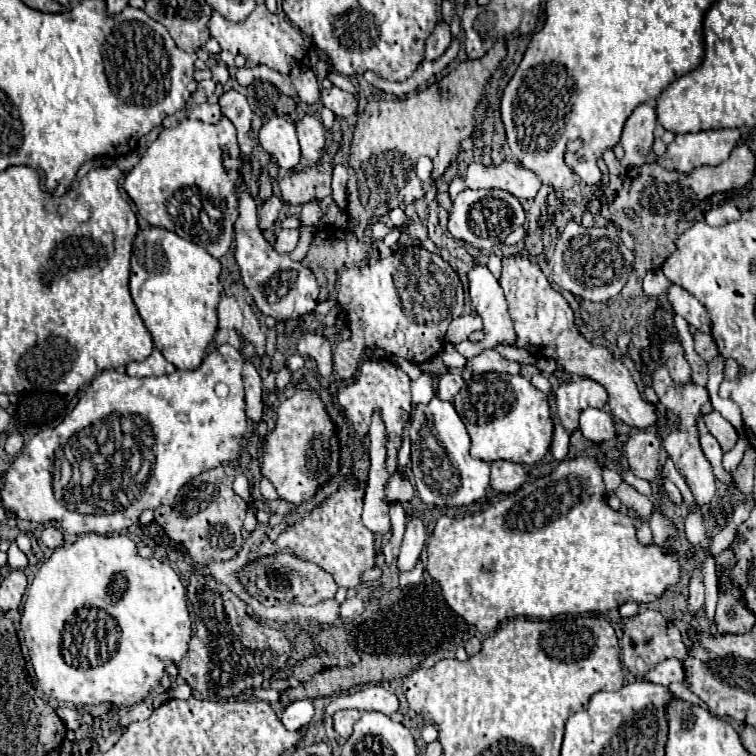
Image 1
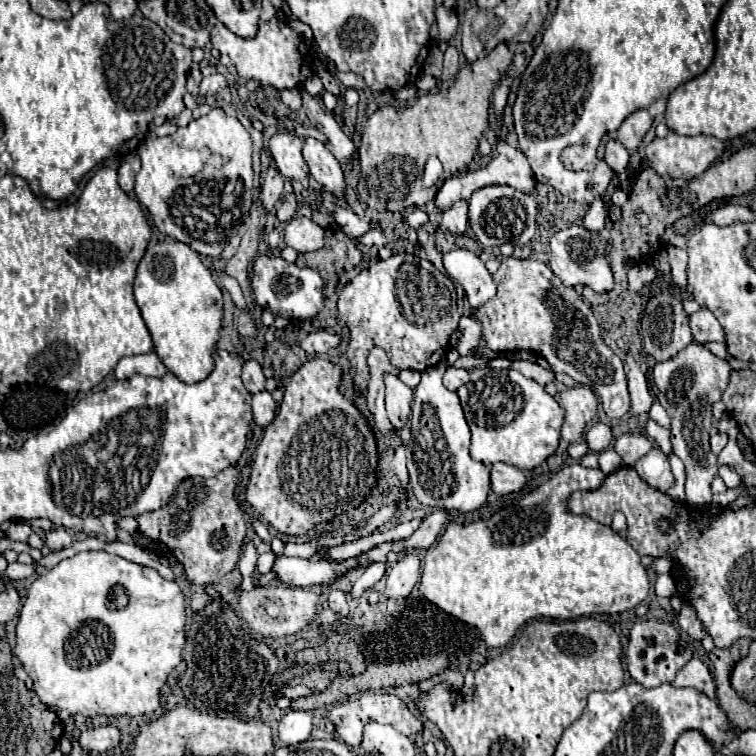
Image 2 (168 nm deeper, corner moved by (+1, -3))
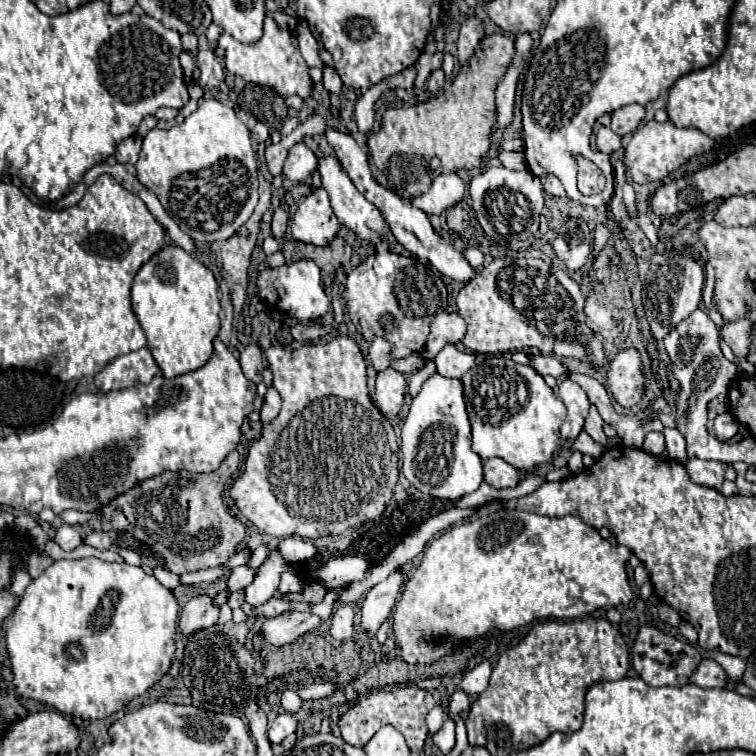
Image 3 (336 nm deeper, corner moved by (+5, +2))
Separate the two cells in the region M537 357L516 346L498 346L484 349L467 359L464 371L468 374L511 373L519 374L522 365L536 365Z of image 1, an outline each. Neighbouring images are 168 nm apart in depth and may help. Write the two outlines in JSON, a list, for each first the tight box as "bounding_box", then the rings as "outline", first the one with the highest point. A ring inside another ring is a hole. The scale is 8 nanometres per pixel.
[{"bounding_box":[495,346,537,366],"outline":[[[498,346],[495,348],[504,358],[509,359],[509,361],[516,361],[516,363],[519,363],[521,366],[536,365],[537,357],[522,348],[516,346]]]},{"bounding_box":[464,349,521,374],"outline":[[[484,349],[482,353],[467,359],[464,371],[468,374],[511,373],[519,374],[521,365],[516,361],[509,361],[495,349]]]}]

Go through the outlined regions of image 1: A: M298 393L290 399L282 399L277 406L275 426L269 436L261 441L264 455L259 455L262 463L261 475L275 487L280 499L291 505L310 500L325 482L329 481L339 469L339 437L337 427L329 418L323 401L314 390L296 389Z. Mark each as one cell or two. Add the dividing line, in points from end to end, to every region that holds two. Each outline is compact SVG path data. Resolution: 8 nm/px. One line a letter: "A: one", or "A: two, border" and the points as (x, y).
A: one

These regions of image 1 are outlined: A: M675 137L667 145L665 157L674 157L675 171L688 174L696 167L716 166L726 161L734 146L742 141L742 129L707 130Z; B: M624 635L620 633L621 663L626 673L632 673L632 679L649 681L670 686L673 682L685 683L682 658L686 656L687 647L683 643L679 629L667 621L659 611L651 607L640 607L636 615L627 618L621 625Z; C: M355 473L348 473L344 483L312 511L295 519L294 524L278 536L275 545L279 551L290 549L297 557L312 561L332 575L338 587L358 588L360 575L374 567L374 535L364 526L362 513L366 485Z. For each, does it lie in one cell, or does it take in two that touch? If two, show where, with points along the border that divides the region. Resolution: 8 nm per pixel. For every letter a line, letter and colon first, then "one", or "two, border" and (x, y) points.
A: one
B: two, border (681, 659), (673, 656), (664, 658), (651, 666), (641, 676), (641, 679)
C: one

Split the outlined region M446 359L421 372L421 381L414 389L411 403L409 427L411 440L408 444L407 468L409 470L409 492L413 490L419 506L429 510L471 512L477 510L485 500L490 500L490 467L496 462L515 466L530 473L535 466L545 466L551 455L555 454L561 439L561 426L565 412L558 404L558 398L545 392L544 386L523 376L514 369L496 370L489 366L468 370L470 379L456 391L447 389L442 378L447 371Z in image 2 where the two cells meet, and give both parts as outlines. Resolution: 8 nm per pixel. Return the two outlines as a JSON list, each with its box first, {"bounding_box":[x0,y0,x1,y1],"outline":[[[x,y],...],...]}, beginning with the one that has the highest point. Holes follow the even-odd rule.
[{"bounding_box":[407,359,490,512],"outline":[[[446,359],[421,372],[421,381],[414,389],[409,427],[411,440],[408,444],[407,468],[409,492],[413,490],[419,506],[429,510],[471,512],[485,500],[490,500],[490,467],[471,459],[472,435],[464,416],[457,391],[447,389],[442,378],[447,371]]]},{"bounding_box":[457,366,565,473],"outline":[[[489,366],[468,370],[470,379],[457,391],[472,440],[470,442],[471,459],[491,467],[496,462],[515,466],[519,470],[530,473],[535,466],[545,466],[551,455],[555,454],[561,439],[561,426],[565,420],[565,412],[558,404],[558,398],[545,392],[544,386],[535,380],[523,376],[514,369],[496,370]]]}]

